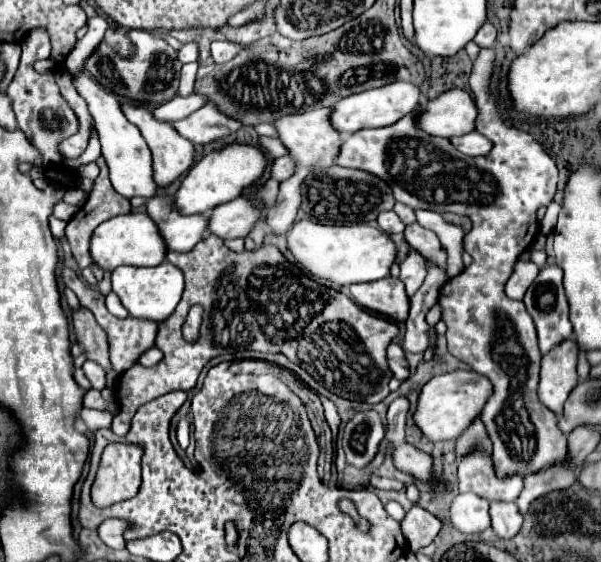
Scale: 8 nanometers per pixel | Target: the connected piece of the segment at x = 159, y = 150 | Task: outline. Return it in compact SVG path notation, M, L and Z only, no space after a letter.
M124 99L122 103L122 111L124 115L140 129L144 141L148 143L150 151L152 151L152 161L154 161L154 181L158 187L168 187L170 183L174 183L182 173L186 173L192 163L194 163L194 145L190 141L186 141L184 137L180 137L174 127L170 123L162 123L162 121L156 121L152 117L152 109L146 107L146 105L134 105L130 101Z

